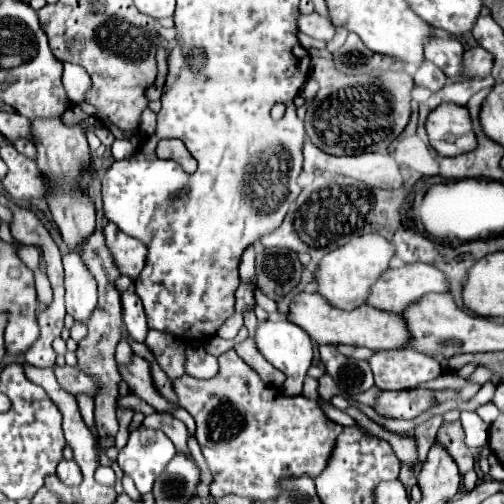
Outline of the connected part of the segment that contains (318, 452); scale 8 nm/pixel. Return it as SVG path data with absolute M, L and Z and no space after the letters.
M234 349L220 355L220 373L216 379L204 381L184 373L172 381L172 387L178 395L178 403L196 419L196 437L214 475L214 483L210 487L214 499L234 493L252 501L268 501L278 495L280 477L302 473L316 477L332 453L332 443L342 431L342 425L330 421L316 401L306 399L304 395L290 397L280 389L266 389L256 371L252 371Z

